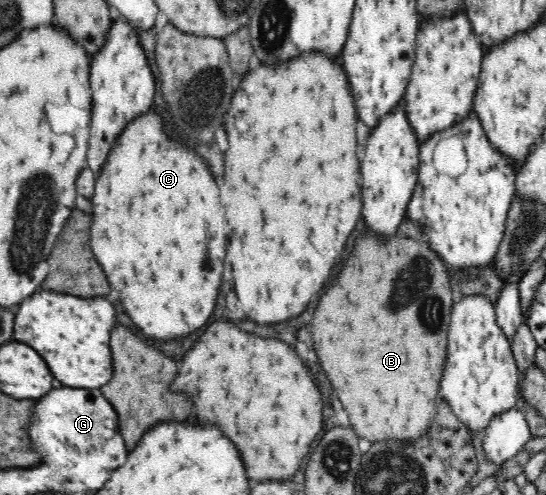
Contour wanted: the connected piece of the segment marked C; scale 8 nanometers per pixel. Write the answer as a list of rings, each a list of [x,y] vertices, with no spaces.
[[[149,110],[129,122],[127,130],[123,130],[115,142],[111,156],[107,158],[107,166],[103,166],[97,178],[95,196],[91,198],[91,248],[96,262],[103,266],[111,288],[119,292],[121,306],[129,318],[133,318],[131,322],[139,326],[137,330],[153,340],[179,340],[203,330],[211,322],[207,316],[217,304],[217,290],[223,282],[221,274],[227,234],[225,212],[209,168],[183,144],[175,142],[175,146],[165,146],[167,138],[161,130],[163,120],[155,110]]]

